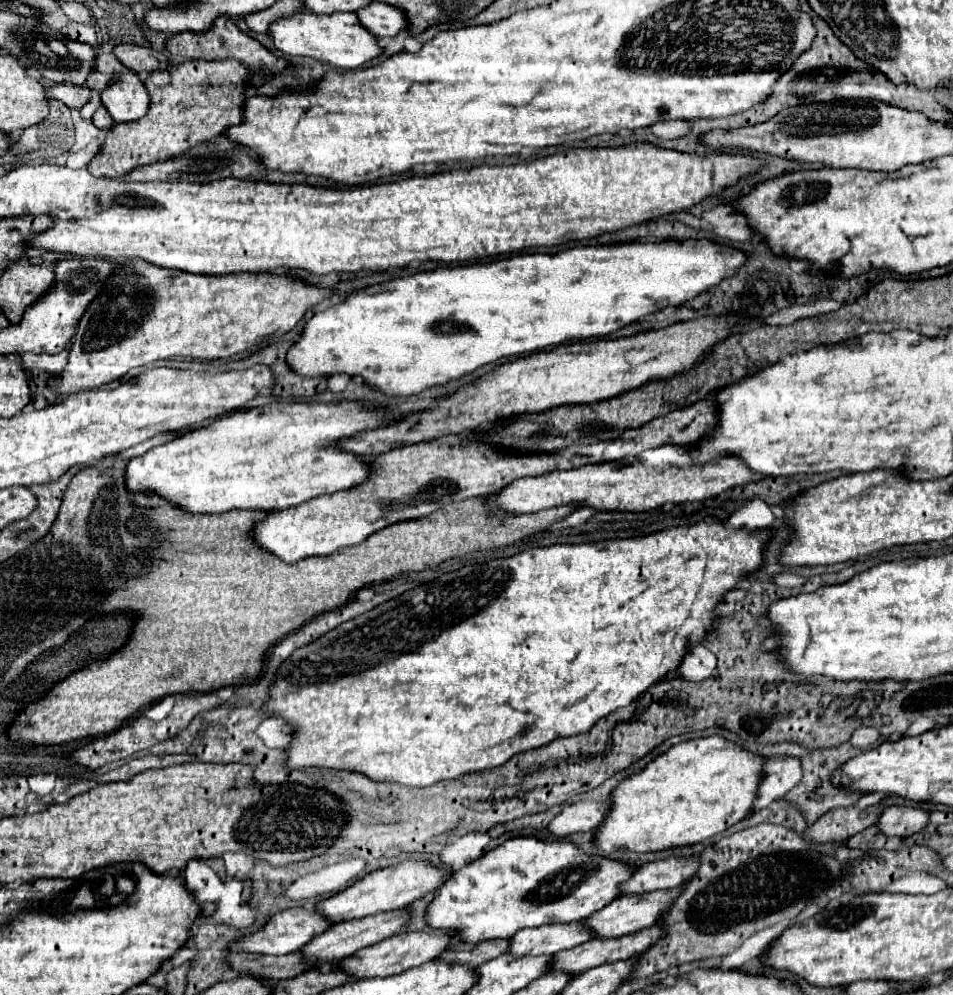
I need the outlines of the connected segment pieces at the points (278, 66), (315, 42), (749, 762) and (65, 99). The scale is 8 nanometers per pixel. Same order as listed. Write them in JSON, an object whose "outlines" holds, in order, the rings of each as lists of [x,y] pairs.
{"outlines":[[[[220,17],[214,21],[214,25],[204,31],[204,33],[180,33],[172,39],[166,41],[166,49],[172,55],[180,55],[184,59],[238,59],[244,65],[248,65],[250,71],[272,71],[272,73],[280,73],[284,69],[290,67],[290,63],[286,63],[282,57],[272,55],[264,45],[260,45],[256,39],[244,35],[228,17]]],[[[300,11],[294,17],[280,19],[270,25],[270,33],[274,37],[276,49],[286,55],[304,55],[312,59],[322,59],[324,63],[338,69],[358,69],[364,63],[382,55],[382,47],[378,39],[360,25],[356,13],[334,13],[334,15],[318,15],[312,11]]],[[[720,735],[678,743],[650,761],[644,771],[624,779],[612,791],[612,811],[606,817],[606,823],[602,823],[594,835],[596,845],[610,855],[622,847],[636,853],[648,853],[702,843],[704,839],[722,833],[752,813],[752,805],[758,799],[758,787],[764,777],[764,763],[766,759],[762,755],[746,751]]],[[[58,85],[54,89],[48,89],[46,93],[48,97],[62,101],[70,109],[82,109],[90,99],[90,87],[80,87],[80,85]]]]}

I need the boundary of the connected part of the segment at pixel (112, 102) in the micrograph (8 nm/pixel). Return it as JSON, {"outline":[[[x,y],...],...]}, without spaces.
{"outline":[[[124,69],[118,73],[116,83],[102,91],[102,103],[114,123],[130,123],[146,115],[150,97],[140,77],[134,71]]]}

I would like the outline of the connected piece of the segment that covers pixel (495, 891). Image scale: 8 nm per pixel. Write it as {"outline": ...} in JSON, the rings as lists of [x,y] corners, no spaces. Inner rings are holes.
{"outline":[[[520,835],[460,869],[458,879],[450,879],[428,905],[426,921],[434,929],[460,931],[460,939],[468,943],[510,939],[526,927],[588,919],[620,897],[620,885],[634,871],[624,861],[586,855],[570,841],[542,841],[532,835]]]}

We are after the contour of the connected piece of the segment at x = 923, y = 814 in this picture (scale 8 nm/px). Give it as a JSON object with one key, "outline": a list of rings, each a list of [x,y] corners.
{"outline":[[[894,805],[886,807],[880,821],[876,823],[880,831],[886,837],[898,835],[898,837],[910,837],[918,831],[922,831],[930,823],[930,811],[922,807],[910,807],[910,805]]]}

